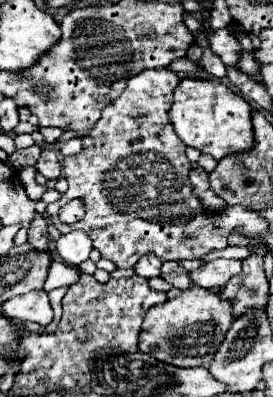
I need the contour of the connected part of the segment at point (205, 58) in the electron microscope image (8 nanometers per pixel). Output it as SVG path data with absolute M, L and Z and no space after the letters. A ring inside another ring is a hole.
M206 49L204 55L200 57L200 67L204 67L210 75L214 75L218 79L226 77L226 65L220 63L220 57L214 55L214 51L210 51L210 49Z

